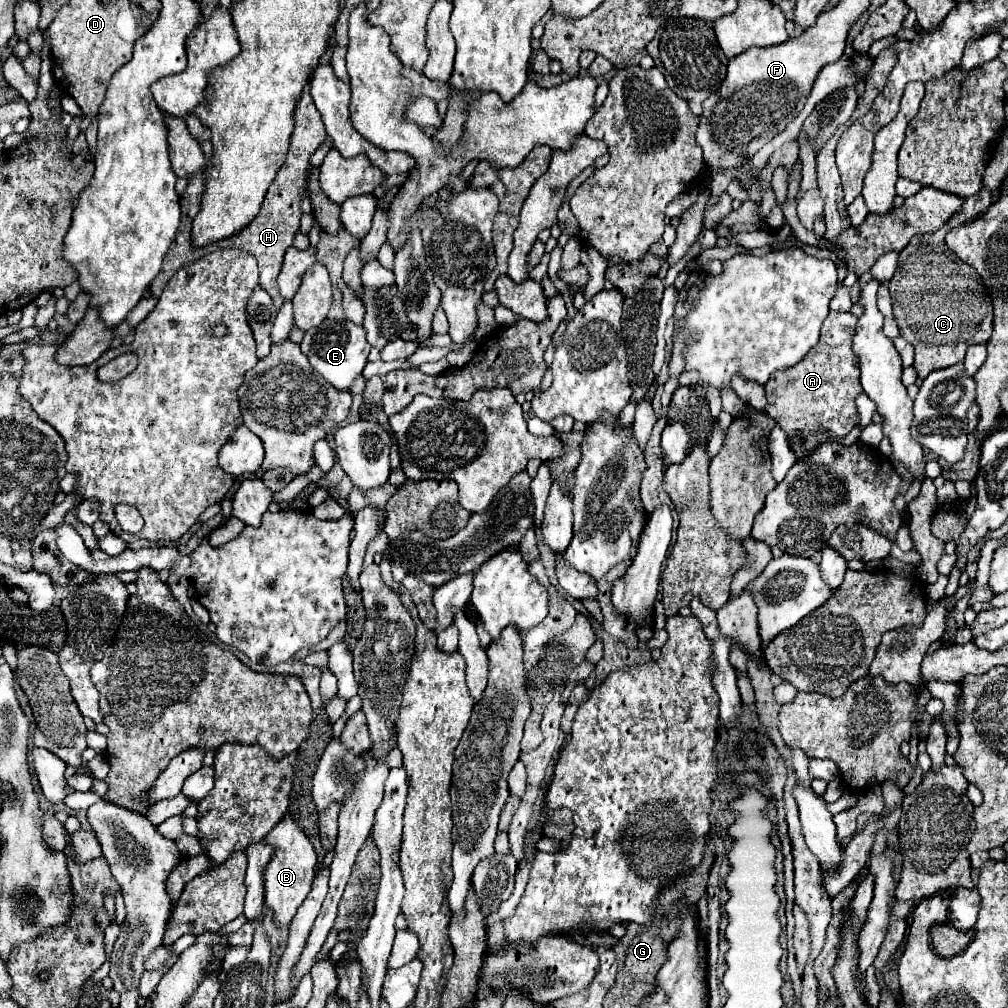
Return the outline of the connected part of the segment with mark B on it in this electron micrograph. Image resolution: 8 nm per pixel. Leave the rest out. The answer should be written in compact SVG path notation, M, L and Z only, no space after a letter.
M286 814L284 820L268 832L266 844L270 844L270 848L274 848L274 860L270 860L270 864L266 864L266 872L262 872L266 904L272 908L278 924L290 924L298 906L308 896L312 880L316 876L314 874L314 866L318 862L316 852L308 840L308 836L298 828L298 824L294 822L294 818L290 814Z

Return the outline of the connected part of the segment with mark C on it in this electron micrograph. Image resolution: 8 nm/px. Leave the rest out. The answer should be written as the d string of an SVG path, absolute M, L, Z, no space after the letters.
M978 190L964 200L962 208L940 230L912 238L912 242L900 252L898 268L888 288L900 336L914 346L914 368L922 380L934 370L962 362L968 346L986 344L992 334L992 298L988 296L982 278L972 266L954 256L944 242L946 232L984 214L990 204L990 190Z

